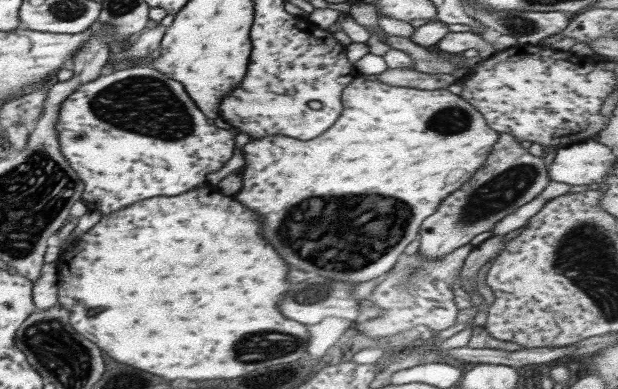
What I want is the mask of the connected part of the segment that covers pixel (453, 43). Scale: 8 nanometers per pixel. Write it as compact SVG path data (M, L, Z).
M447 32L437 43L437 49L445 53L461 54L467 49L475 49L481 59L488 58L497 50L481 36L473 32Z

